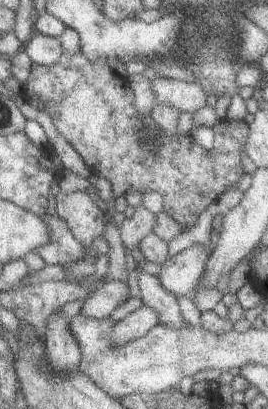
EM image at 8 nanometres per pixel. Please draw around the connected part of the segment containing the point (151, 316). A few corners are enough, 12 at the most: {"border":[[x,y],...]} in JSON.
{"border":[[142,306],[110,330],[113,348],[146,335],[159,323],[157,311]]}

